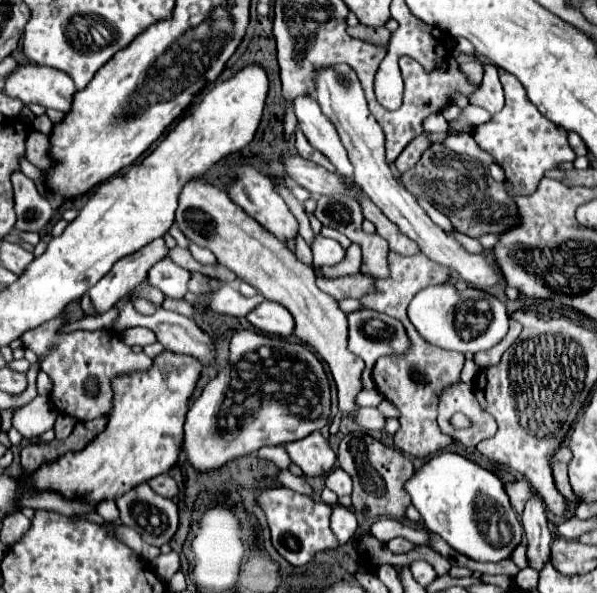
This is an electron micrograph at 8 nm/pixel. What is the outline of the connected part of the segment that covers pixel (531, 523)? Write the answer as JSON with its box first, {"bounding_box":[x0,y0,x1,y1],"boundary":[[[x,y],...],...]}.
{"bounding_box":[521,497,551,573],"boundary":[[[535,497],[533,501],[527,501],[525,511],[521,515],[521,523],[527,535],[527,561],[529,567],[533,567],[537,573],[549,563],[549,547],[551,547],[551,531],[547,527],[545,517],[545,505]]]}

